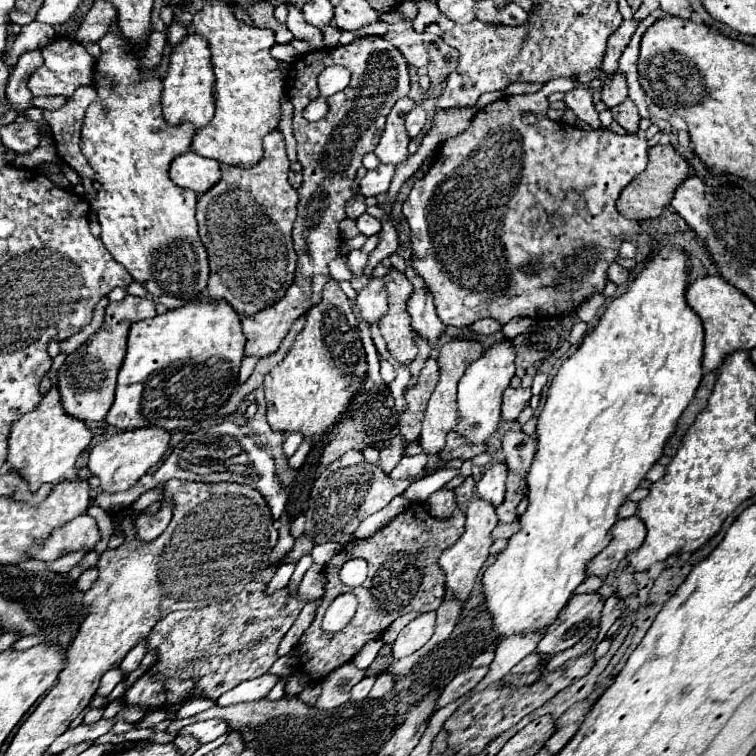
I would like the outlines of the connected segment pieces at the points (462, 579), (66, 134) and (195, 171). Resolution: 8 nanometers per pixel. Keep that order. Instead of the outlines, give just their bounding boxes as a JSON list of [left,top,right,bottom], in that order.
[[438,498,498,602],[44,86,96,178],[168,152,220,194]]

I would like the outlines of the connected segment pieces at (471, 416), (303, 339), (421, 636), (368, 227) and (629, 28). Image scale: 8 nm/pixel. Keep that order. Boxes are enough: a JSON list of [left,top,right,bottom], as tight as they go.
[[456,342,516,446],[264,280,366,436],[392,612,436,658],[356,214,380,236],[600,18,638,74]]

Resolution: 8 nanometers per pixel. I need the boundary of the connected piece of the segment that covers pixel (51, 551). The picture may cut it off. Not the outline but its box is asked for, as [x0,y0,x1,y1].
[30,514,102,560]

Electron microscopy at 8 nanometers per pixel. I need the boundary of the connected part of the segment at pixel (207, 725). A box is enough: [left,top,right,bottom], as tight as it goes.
[178,718,228,744]

